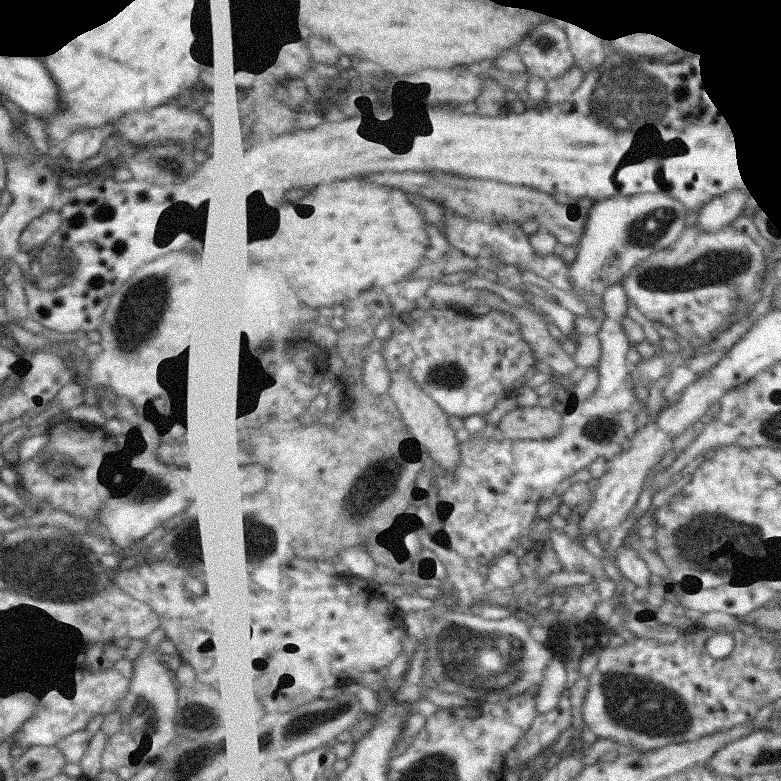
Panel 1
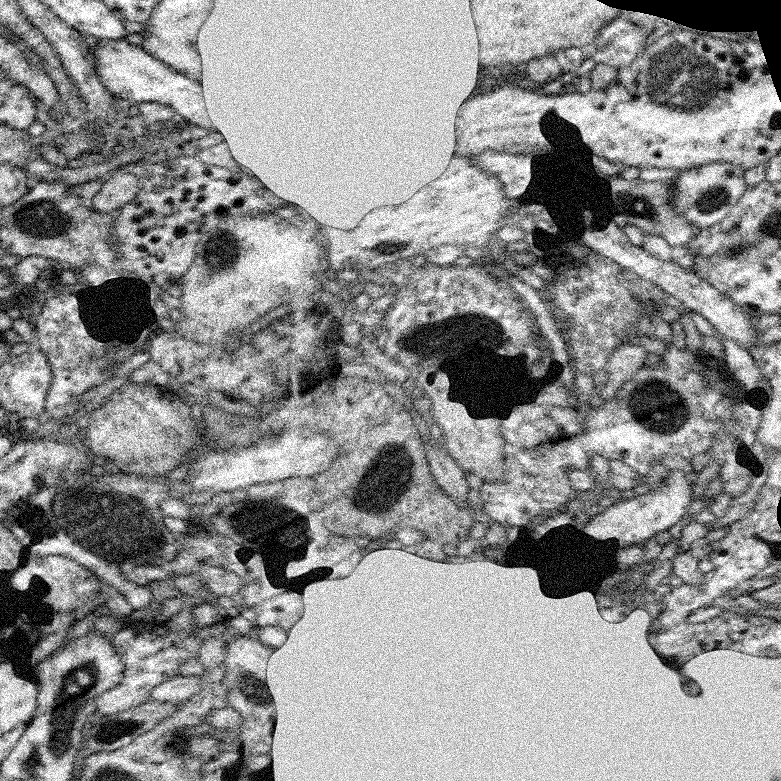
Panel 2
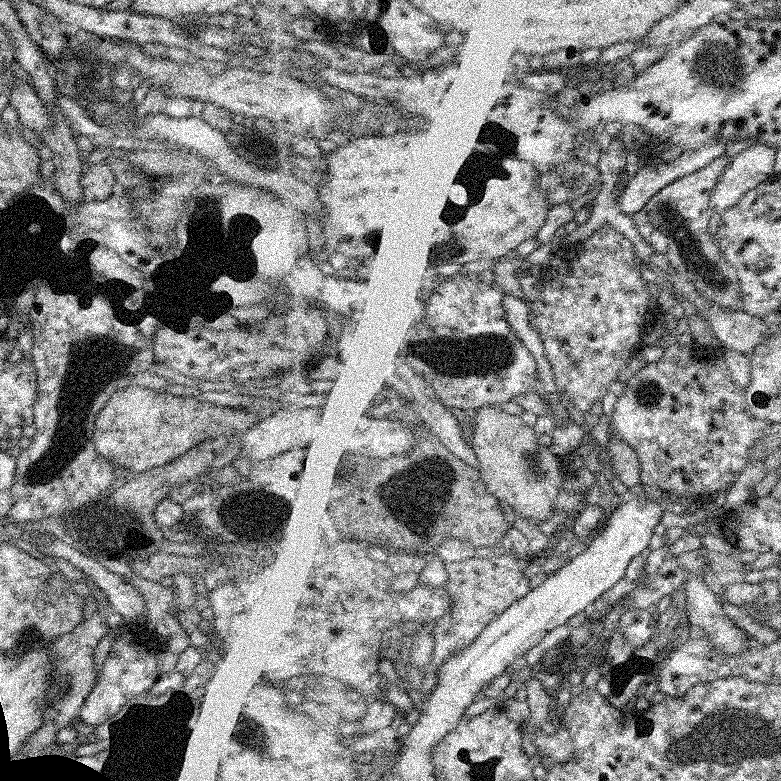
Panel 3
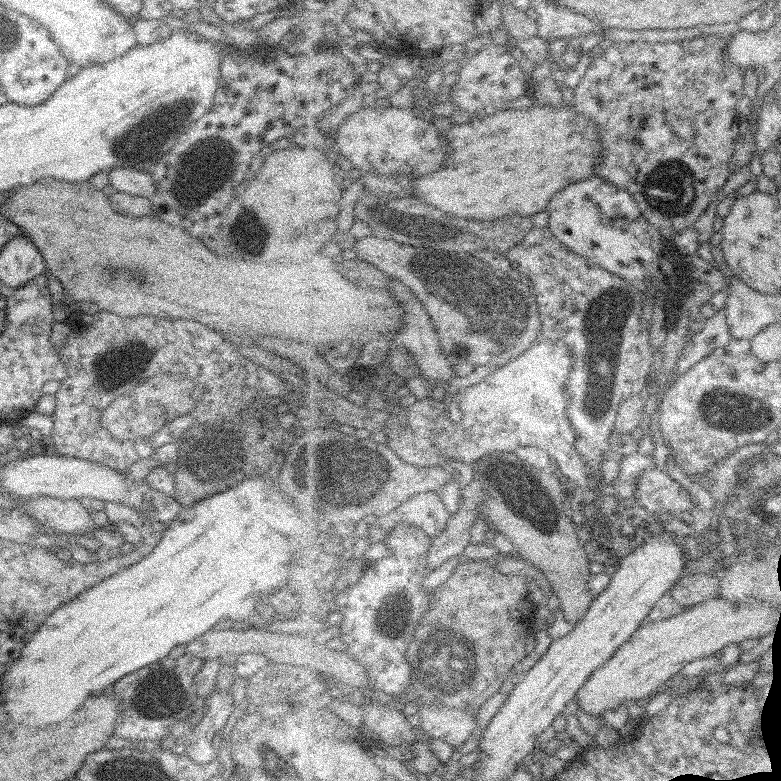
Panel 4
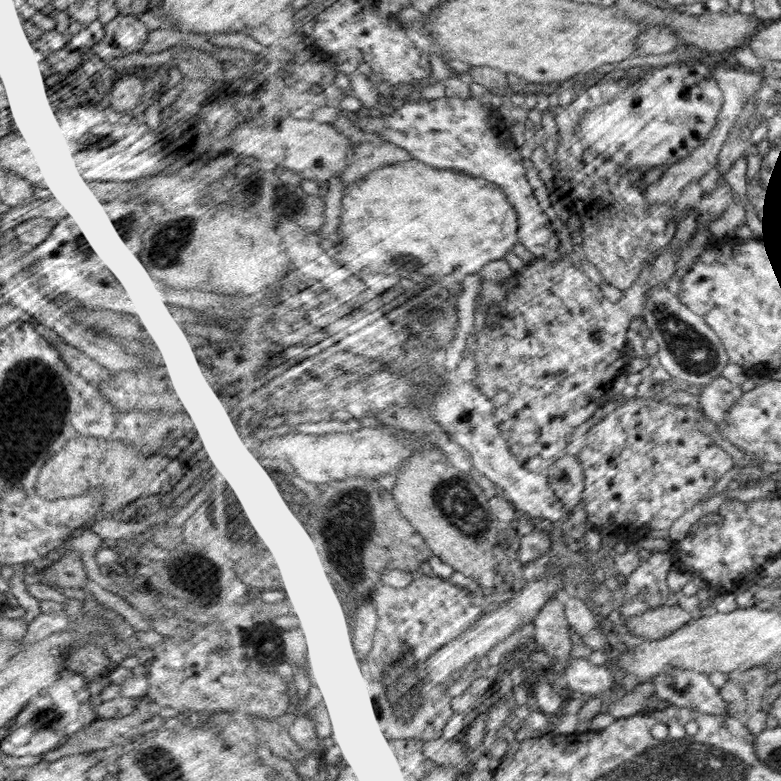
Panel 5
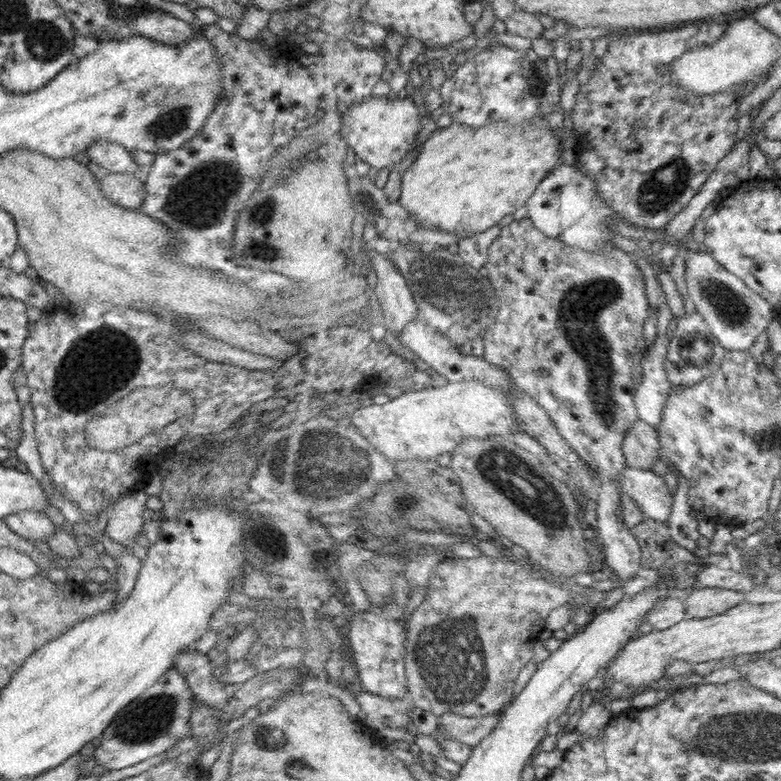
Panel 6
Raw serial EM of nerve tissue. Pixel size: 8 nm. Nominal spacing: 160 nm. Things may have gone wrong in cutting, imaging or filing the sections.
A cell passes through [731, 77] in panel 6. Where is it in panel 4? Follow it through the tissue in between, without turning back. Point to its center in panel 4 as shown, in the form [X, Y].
[751, 50]

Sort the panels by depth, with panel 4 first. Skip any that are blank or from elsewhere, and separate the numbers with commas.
4, 6, 5, 3, 2, 1

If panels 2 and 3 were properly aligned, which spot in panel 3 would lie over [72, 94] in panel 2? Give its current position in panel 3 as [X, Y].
[39, 83]

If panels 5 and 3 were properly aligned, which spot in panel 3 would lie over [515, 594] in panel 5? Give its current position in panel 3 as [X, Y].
[587, 562]

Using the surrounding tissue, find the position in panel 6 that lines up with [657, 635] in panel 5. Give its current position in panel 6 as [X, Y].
[726, 612]

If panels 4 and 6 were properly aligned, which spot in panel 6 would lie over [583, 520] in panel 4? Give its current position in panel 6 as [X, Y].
[597, 535]

